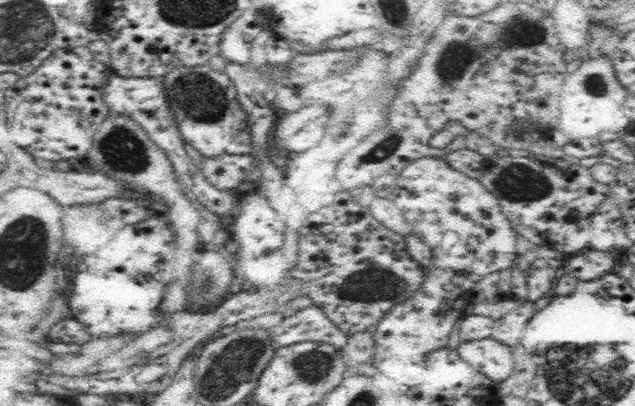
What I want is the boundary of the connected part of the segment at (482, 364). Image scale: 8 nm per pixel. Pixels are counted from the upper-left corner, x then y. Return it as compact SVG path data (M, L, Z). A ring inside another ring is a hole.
M489 333L454 344L462 359L488 376L495 385L513 374L515 361L511 347L495 340Z

